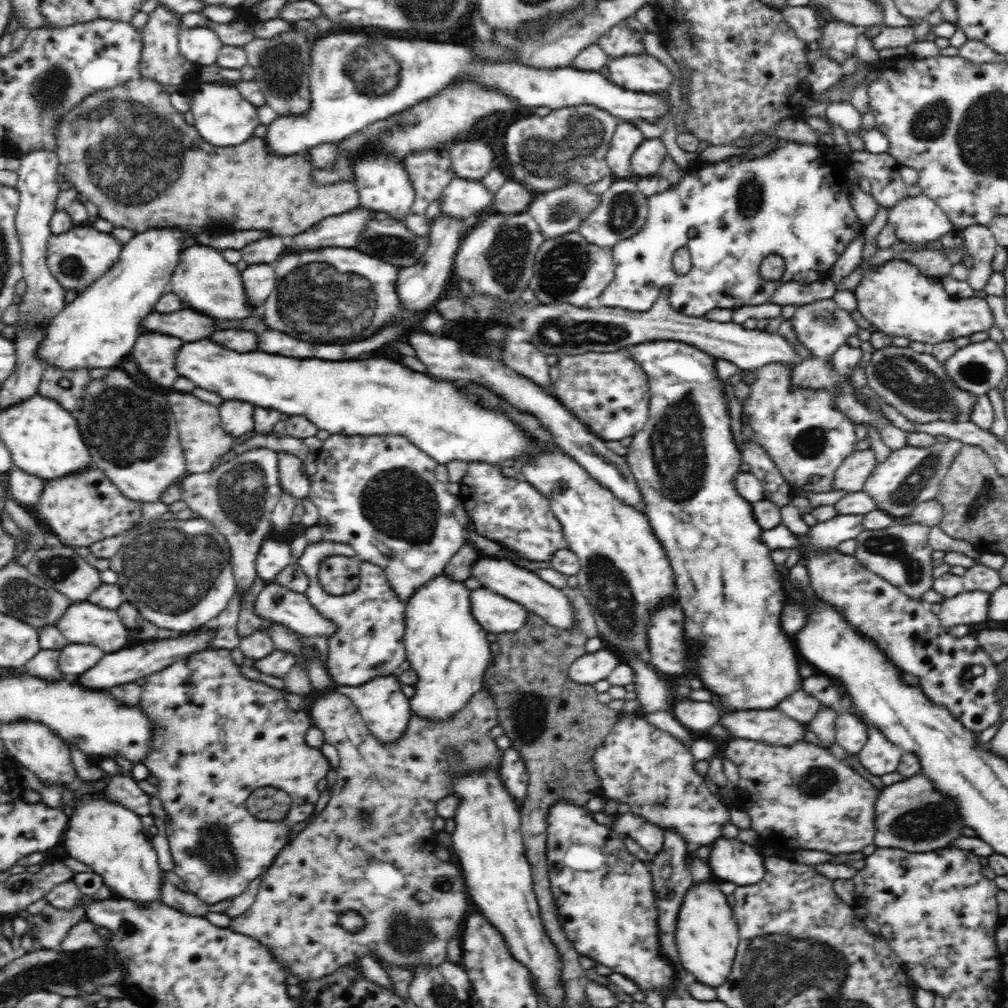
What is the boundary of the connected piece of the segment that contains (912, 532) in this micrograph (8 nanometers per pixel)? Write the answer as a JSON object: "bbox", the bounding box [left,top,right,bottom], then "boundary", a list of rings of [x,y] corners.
{"bbox":[854,523,935,602],"boundary":[[[919,523],[895,524],[885,530],[863,530],[855,538],[858,545],[854,557],[868,570],[881,576],[910,598],[923,602],[924,592],[932,588],[935,579],[932,575],[934,550],[929,546],[928,534],[930,527]]]}

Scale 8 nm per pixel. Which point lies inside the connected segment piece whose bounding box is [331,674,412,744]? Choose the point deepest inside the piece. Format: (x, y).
(386, 711)

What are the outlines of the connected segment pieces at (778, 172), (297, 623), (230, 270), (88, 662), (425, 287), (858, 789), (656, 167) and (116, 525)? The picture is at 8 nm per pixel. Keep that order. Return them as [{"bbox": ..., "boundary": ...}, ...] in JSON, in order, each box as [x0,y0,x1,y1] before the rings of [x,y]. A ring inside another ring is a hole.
[{"bbox":[595,139,864,317],"boundary":[[[780,139],[778,147],[771,153],[760,157],[759,159],[750,159],[749,161],[729,161],[729,157],[722,161],[706,164],[701,167],[694,167],[692,170],[686,171],[684,178],[676,184],[670,186],[663,193],[653,193],[647,197],[648,214],[644,226],[631,237],[618,241],[611,253],[614,259],[615,278],[614,281],[603,290],[603,293],[596,299],[595,305],[608,306],[612,308],[620,308],[629,310],[630,312],[644,312],[650,310],[654,306],[658,297],[664,289],[668,289],[668,302],[676,311],[686,316],[700,317],[714,310],[714,308],[730,308],[737,309],[741,306],[758,306],[769,302],[769,298],[782,286],[791,281],[796,281],[802,285],[810,285],[811,283],[821,280],[824,272],[831,271],[838,257],[844,252],[851,240],[862,234],[864,226],[858,220],[849,199],[849,171],[842,170],[836,163],[836,152],[830,146],[818,144],[818,146],[810,146],[806,144],[798,144]],[[685,246],[690,250],[692,256],[692,270],[686,274],[676,274],[674,270],[670,270],[670,256]],[[768,254],[777,254],[784,259],[785,271],[778,281],[766,281],[762,279],[760,274],[760,265],[762,260]]]},{"bbox":[254,583,337,638],"boundary":[[[267,583],[254,602],[254,614],[269,622],[284,625],[308,638],[330,638],[337,625],[323,618],[306,594],[294,592],[278,583]]]},{"bbox":[169,244,256,320],"boundary":[[[197,244],[183,250],[169,288],[183,302],[188,302],[194,311],[214,319],[242,320],[252,316],[256,310],[248,302],[244,281],[237,265],[228,263],[220,250],[210,246]]]},{"bbox":[60,644,102,674],"boundary":[[[68,644],[60,652],[60,670],[64,674],[84,674],[102,660],[102,652],[88,644]]]},{"bbox":[396,214,466,311],"boundary":[[[447,214],[438,215],[428,224],[429,245],[424,256],[412,266],[400,267],[396,293],[400,299],[400,305],[406,311],[428,311],[431,305],[443,296],[444,288],[452,277],[456,252],[460,246],[466,226],[464,218],[451,218]]]},{"bbox":[725,738,879,855],"boundary":[[[740,738],[728,742],[725,757],[738,767],[740,778],[734,806],[749,814],[751,829],[759,835],[757,848],[772,851],[800,848],[847,855],[860,852],[868,844],[874,843],[874,806],[879,790],[845,761],[835,758],[828,748],[818,747],[804,740],[792,746],[773,746],[766,742]]]},{"bbox":[630,138,668,177],"boundary":[[[659,138],[645,139],[630,156],[630,165],[636,177],[659,176],[666,154],[668,150]]]},{"bbox":[33,463,141,547],"boundary":[[[93,463],[76,474],[46,481],[38,505],[33,509],[36,517],[44,520],[53,534],[58,536],[61,545],[66,547],[90,547],[96,542],[125,534],[141,522],[140,501],[130,501]]]}]

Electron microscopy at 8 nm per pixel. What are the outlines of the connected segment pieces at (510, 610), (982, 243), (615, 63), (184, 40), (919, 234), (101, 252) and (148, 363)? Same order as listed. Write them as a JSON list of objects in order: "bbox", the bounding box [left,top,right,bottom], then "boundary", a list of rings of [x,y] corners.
[{"bbox":[469,588,529,636],"boundary":[[[488,588],[474,589],[469,599],[474,619],[491,636],[500,632],[516,632],[528,622],[529,610]]]},{"bbox":[959,224,997,290],"boundary":[[[972,224],[959,231],[964,237],[966,251],[973,260],[967,282],[971,289],[984,290],[995,272],[992,269],[992,258],[996,254],[997,240],[989,227],[981,224]]]},{"bbox":[605,54,674,92],"boundary":[[[649,54],[609,58],[605,66],[612,83],[632,92],[664,92],[674,80],[668,67]]]},{"bbox":[179,27,223,67],"boundary":[[[207,27],[182,28],[179,34],[180,54],[196,67],[217,63],[223,48],[220,38]]]},{"bbox":[887,194,957,246],"boundary":[[[924,194],[907,195],[896,202],[889,210],[887,224],[896,229],[897,240],[915,246],[957,230],[936,202]]]},{"bbox":[47,224,123,292],"boundary":[[[81,224],[68,232],[51,235],[47,253],[47,264],[58,283],[67,290],[82,292],[110,270],[119,259],[123,245],[111,235],[96,230],[93,225]]]},{"bbox":[130,331,183,387],"boundary":[[[145,331],[136,338],[130,358],[136,362],[135,368],[147,374],[150,380],[163,387],[172,387],[174,381],[179,377],[176,370],[176,352],[180,350],[182,344],[183,342],[177,336]]]}]

